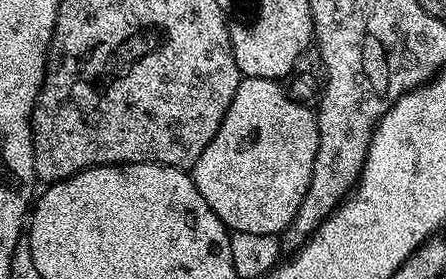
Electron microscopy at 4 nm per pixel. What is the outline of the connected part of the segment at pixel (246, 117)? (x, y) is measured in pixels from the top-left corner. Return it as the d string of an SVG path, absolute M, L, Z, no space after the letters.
M243 77L242 81L236 87L236 95L232 99L232 103L228 107L228 111L224 115L224 119L212 139L212 143L208 143L208 147L204 147L200 159L196 159L192 176L196 187L200 191L200 195L204 195L208 207L212 207L212 211L216 211L216 215L223 221L227 229L233 232L248 232L253 235L282 235L285 229L287 232L293 226L294 217L300 211L300 203L306 201L308 183L314 178L312 167L316 163L317 146L318 119L315 110L309 104L292 100L290 94L286 92L285 88L277 80L269 81L268 79L260 79L259 77Z

